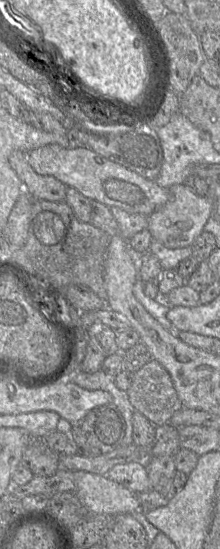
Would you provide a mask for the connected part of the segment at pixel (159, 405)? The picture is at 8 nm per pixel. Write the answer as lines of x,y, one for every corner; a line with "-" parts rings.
152,358
134,373
133,381
126,392
135,411
139,411
155,427
168,424
173,414
183,408
170,374
158,361

